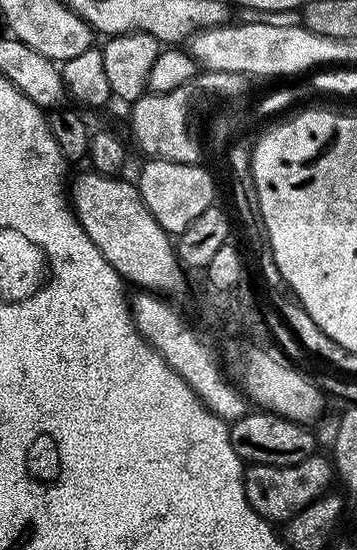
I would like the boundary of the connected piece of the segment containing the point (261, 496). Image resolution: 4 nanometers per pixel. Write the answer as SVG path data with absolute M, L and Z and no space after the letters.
M322 454L305 458L305 462L297 462L297 466L252 464L243 469L245 498L249 498L249 506L253 506L257 514L272 522L288 520L313 503L318 496L324 495L332 487L331 478L333 480L332 461Z

